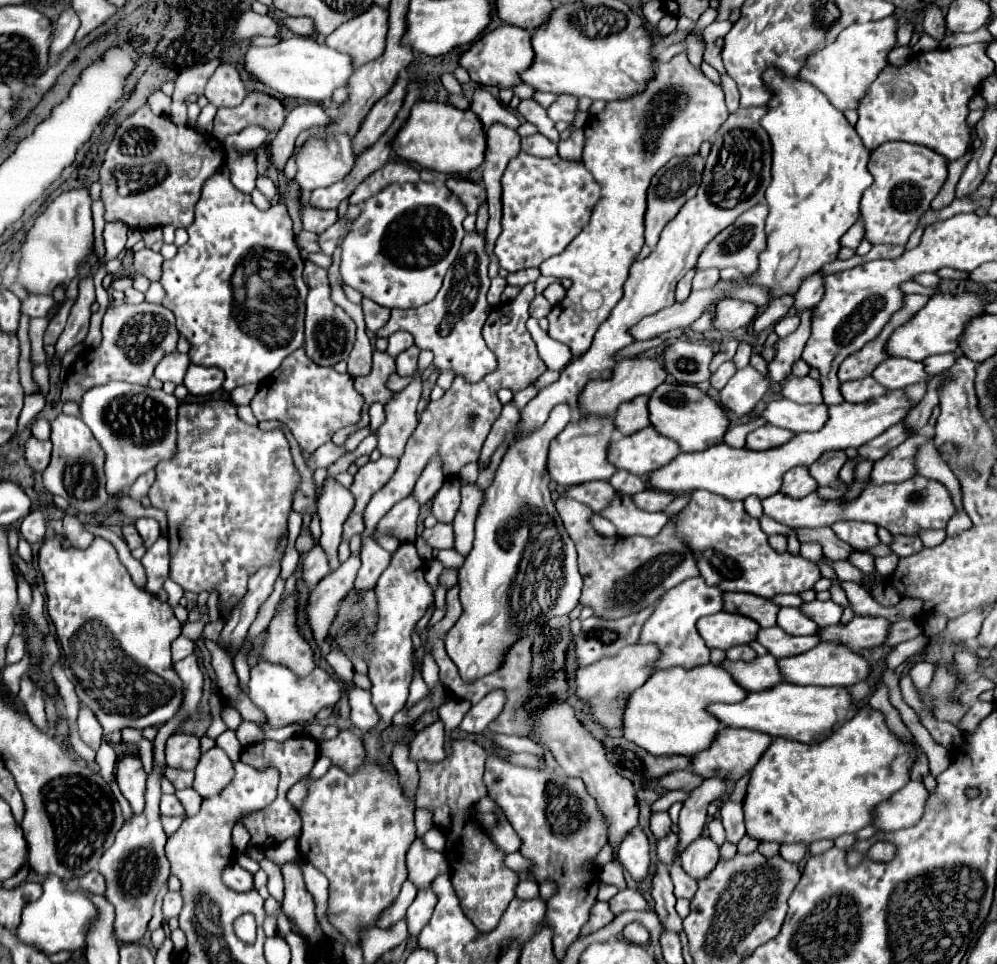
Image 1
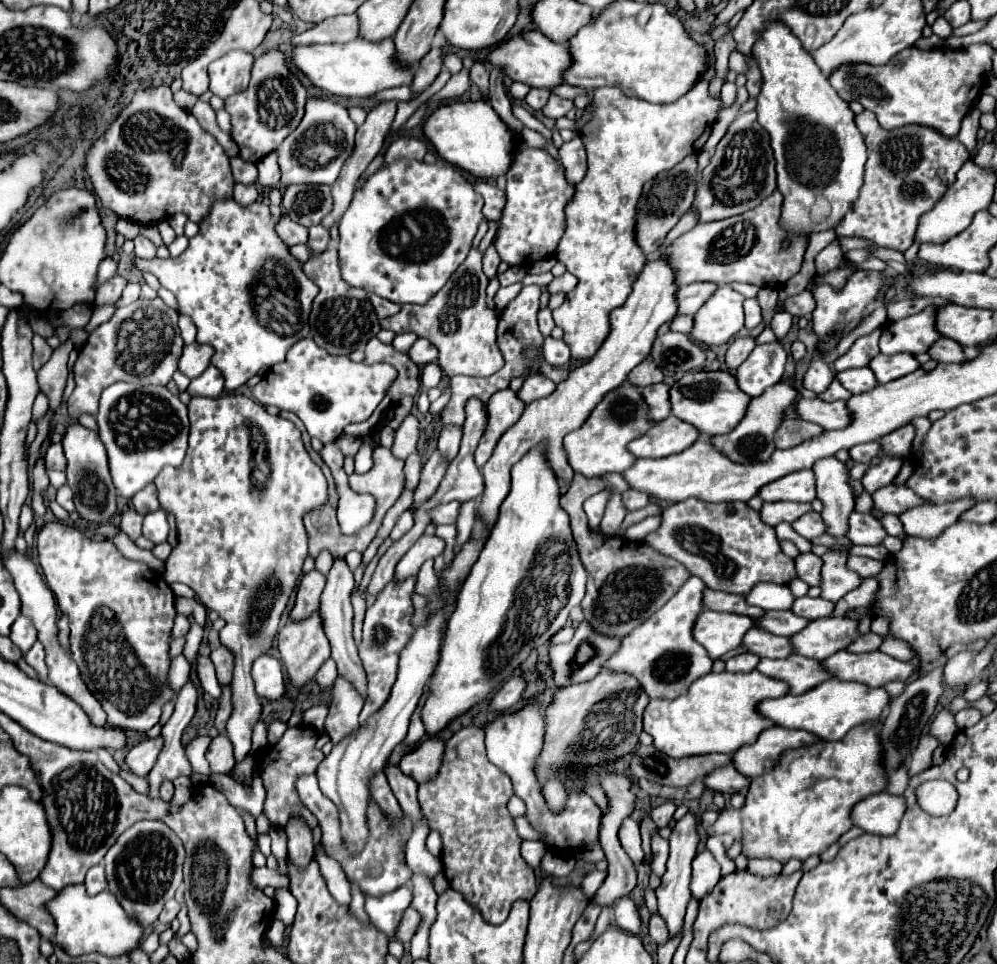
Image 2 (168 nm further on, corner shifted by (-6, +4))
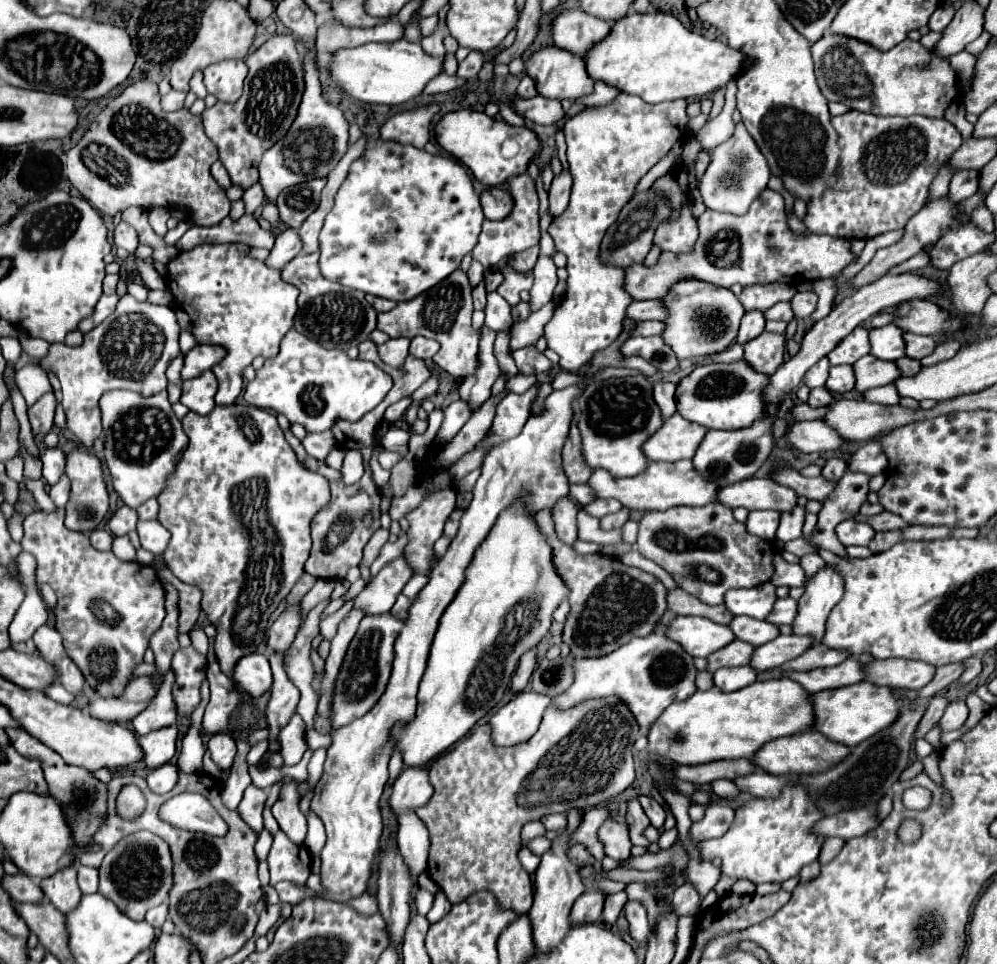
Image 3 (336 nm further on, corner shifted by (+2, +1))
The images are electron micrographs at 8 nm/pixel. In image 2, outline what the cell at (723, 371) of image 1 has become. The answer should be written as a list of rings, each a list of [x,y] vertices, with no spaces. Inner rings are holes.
[[[750,336],[734,340],[728,346],[728,350],[726,350],[726,366],[728,366],[728,370],[734,372],[746,360],[746,356],[750,356],[750,352],[754,350],[754,346],[756,346],[756,342]]]

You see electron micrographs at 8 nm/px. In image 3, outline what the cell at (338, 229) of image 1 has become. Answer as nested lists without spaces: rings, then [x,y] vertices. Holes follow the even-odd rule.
[[[288,227],[280,233],[280,237],[276,237],[276,243],[264,263],[266,267],[280,271],[286,263],[290,263],[300,253],[300,249],[302,249],[302,243],[298,241],[298,233]]]

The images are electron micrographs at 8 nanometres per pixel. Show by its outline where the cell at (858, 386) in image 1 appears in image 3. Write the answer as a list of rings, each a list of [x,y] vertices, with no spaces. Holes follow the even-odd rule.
[[[836,365],[830,369],[830,377],[824,385],[830,393],[848,393],[854,389],[854,371],[852,365]]]

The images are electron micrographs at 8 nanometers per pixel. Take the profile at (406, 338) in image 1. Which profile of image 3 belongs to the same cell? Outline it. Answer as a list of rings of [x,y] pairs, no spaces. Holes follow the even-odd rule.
[[[388,339],[386,343],[378,345],[378,355],[380,359],[390,365],[390,367],[402,367],[404,359],[408,357],[408,347],[410,347],[410,339]]]

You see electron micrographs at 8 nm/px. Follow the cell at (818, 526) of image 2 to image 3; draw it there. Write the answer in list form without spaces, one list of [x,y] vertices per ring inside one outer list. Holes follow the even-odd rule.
[[[796,505],[792,511],[782,513],[780,525],[776,531],[776,541],[788,543],[792,539],[802,537],[802,525],[804,525],[804,509]]]

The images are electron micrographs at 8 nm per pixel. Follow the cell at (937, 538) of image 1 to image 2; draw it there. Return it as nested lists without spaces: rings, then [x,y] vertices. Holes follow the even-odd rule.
[[[960,498],[960,500],[938,504],[938,506],[916,506],[912,510],[906,510],[900,516],[900,520],[902,520],[908,536],[936,538],[948,526],[956,524],[960,520],[960,516],[978,502],[980,500],[976,500],[976,498]]]

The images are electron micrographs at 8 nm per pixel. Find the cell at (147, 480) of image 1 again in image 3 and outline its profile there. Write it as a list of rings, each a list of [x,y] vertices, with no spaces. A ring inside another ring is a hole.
[[[150,499],[150,501],[146,501],[144,505],[140,505],[136,511],[138,511],[138,515],[140,515],[142,521],[156,519],[156,517],[158,517],[158,501],[156,501],[156,499]]]

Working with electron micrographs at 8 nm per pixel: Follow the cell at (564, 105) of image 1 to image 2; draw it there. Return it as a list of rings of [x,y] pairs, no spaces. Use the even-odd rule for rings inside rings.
[[[550,96],[550,100],[548,100],[548,104],[544,106],[544,116],[548,116],[548,118],[562,118],[562,116],[566,116],[566,112],[568,110],[572,110],[574,108],[574,104],[572,104],[572,100],[564,100],[564,98],[558,98],[558,96]]]

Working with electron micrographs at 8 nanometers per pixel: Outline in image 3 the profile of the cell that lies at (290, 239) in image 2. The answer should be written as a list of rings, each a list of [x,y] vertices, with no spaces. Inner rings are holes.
[[[242,215],[238,221],[230,221],[230,217],[226,217],[212,227],[194,225],[174,243],[174,247],[178,251],[190,251],[202,243],[244,243],[248,247],[272,249],[274,237],[276,235],[272,231],[264,231],[258,225],[256,217]]]

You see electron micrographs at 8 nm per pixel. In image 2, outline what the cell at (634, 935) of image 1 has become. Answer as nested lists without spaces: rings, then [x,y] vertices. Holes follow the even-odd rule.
[[[624,896],[616,902],[614,920],[616,920],[616,926],[626,932],[632,932],[632,934],[640,932],[640,914],[638,914],[636,904],[628,896]]]

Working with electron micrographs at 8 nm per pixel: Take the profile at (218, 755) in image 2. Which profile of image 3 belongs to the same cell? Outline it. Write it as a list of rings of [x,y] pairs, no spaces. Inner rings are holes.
[[[216,733],[210,737],[208,741],[208,749],[212,753],[212,761],[220,767],[220,769],[230,769],[234,763],[234,755],[236,755],[236,741],[232,735],[228,733]]]

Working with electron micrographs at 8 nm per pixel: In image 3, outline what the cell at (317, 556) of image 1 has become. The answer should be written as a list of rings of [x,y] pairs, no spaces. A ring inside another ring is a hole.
[[[290,607],[268,629],[266,647],[274,653],[284,653],[292,645],[298,633],[298,627],[300,627],[300,607]]]

